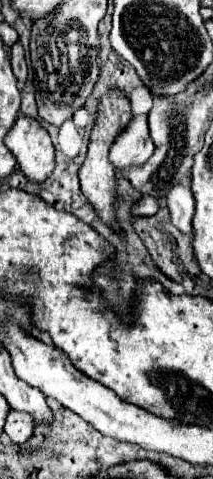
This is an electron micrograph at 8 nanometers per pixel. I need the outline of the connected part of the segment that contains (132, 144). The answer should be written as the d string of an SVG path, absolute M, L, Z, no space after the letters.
M133 116L129 126L117 134L109 150L109 162L121 170L127 166L139 166L149 160L153 154L153 140L149 136L147 116Z

